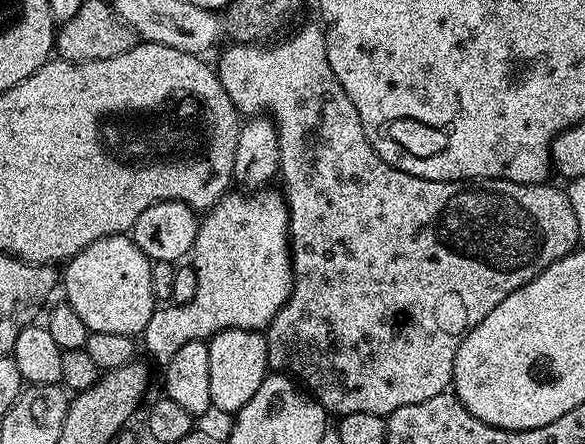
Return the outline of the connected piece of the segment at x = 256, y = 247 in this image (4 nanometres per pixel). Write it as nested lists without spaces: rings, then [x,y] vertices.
[[[273,189],[246,196],[228,192],[214,209],[202,215],[193,251],[197,296],[184,306],[160,305],[149,316],[141,335],[159,364],[173,360],[181,344],[210,340],[223,330],[266,331],[273,316],[289,300],[295,279],[291,273],[291,217],[286,197]]]

